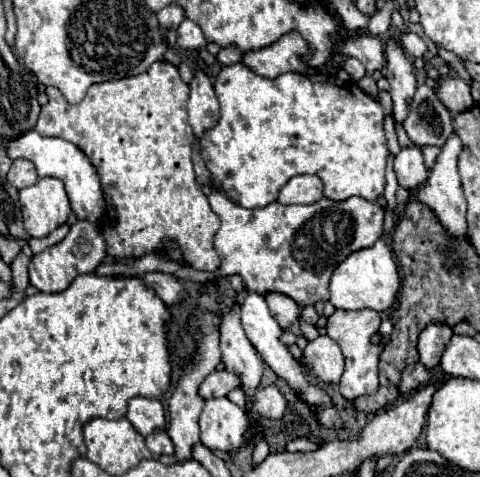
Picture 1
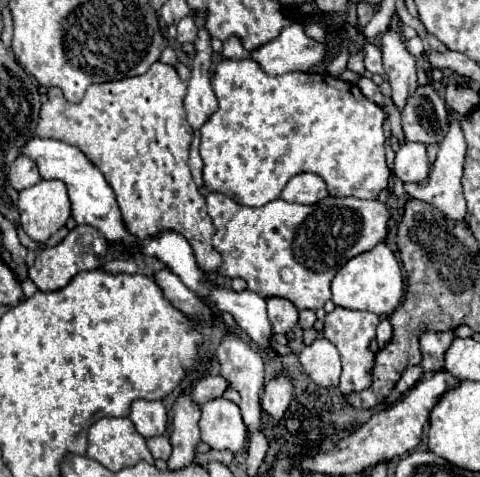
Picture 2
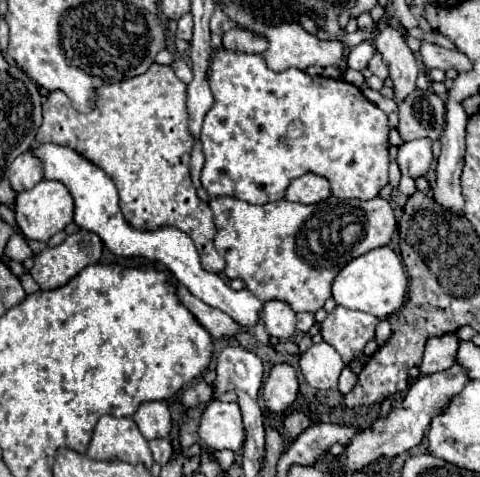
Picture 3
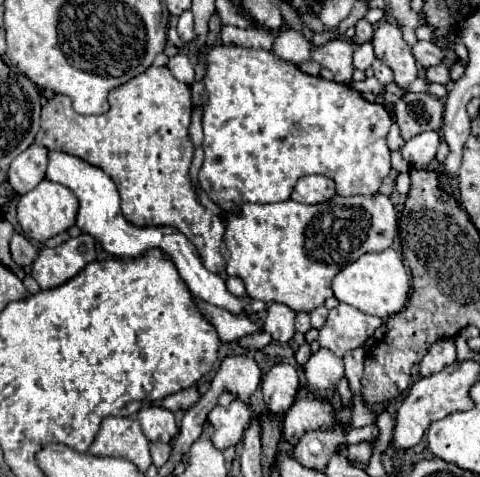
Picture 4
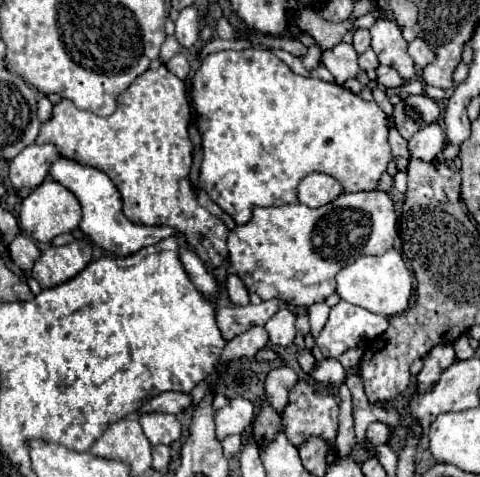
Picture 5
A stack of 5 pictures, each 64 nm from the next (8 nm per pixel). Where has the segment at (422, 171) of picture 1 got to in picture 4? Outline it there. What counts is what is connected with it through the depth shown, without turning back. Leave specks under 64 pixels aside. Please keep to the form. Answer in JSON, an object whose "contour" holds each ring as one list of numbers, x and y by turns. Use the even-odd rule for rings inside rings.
{"contour":[[422,132,420,136,414,136,406,142,402,148,402,158,410,162,410,166,416,168,428,168,428,164,434,160,436,150,440,144,438,132]]}

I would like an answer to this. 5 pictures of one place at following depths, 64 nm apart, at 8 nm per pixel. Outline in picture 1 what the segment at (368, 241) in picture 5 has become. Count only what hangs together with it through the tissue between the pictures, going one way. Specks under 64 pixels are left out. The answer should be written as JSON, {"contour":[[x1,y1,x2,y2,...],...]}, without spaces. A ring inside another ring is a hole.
{"contour":[[214,190,208,196,208,202,212,212,220,218,220,230,214,236,214,248,222,260,218,272,222,276,232,276,232,274,242,276,250,292,286,294,292,300,296,300,298,306,314,306,318,300,326,302,330,298,328,296,330,276,340,264,340,260,346,260,352,252,358,252,360,248,370,248,382,236,384,208,376,202,358,196,352,196,342,202,322,198,320,202,308,206,298,206,298,204,282,206,280,202,272,202,264,208,248,210,228,200,222,192]]}

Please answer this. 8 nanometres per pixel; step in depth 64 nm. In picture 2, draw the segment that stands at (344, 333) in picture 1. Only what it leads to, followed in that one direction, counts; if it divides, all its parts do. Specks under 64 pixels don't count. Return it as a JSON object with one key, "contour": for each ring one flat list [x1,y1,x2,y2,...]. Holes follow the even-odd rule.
{"contour":[[334,308,334,312,324,318,324,338,328,338,340,352,342,358,342,376,340,376,340,392,350,394,358,390,366,390,370,386,370,372,374,366,374,354,368,350,370,340,376,336,376,326,380,318,372,312,358,312,348,308]]}

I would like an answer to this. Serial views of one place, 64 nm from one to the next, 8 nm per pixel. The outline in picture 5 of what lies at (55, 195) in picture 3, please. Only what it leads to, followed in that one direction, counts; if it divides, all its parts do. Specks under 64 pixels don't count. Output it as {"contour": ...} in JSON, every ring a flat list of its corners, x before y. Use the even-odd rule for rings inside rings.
{"contour":[[46,180,44,184,40,184,38,188,34,188,22,200,20,226,36,242,50,244,56,236,74,232,78,228,78,222,80,222,80,202,76,200,76,196,72,196,72,192,68,192,68,188,64,188,62,184,56,184,54,180]]}

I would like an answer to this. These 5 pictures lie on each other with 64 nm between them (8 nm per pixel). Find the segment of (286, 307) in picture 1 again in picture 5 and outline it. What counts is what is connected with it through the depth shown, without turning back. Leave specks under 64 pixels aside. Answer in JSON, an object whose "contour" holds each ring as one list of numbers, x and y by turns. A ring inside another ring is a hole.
{"contour":[[288,310,276,312,266,322,266,332,270,336,270,342,274,346,288,346,288,344,292,344,294,336,296,336,294,322,296,322,296,316,292,312,288,312]]}

